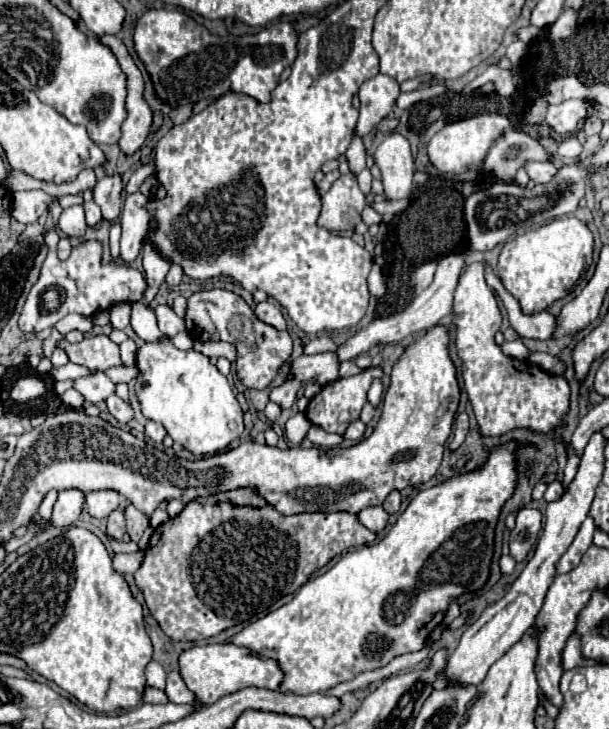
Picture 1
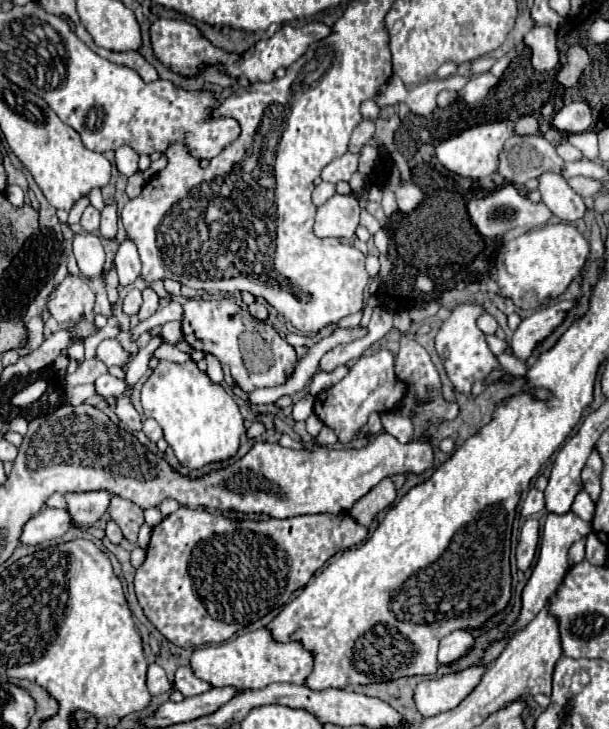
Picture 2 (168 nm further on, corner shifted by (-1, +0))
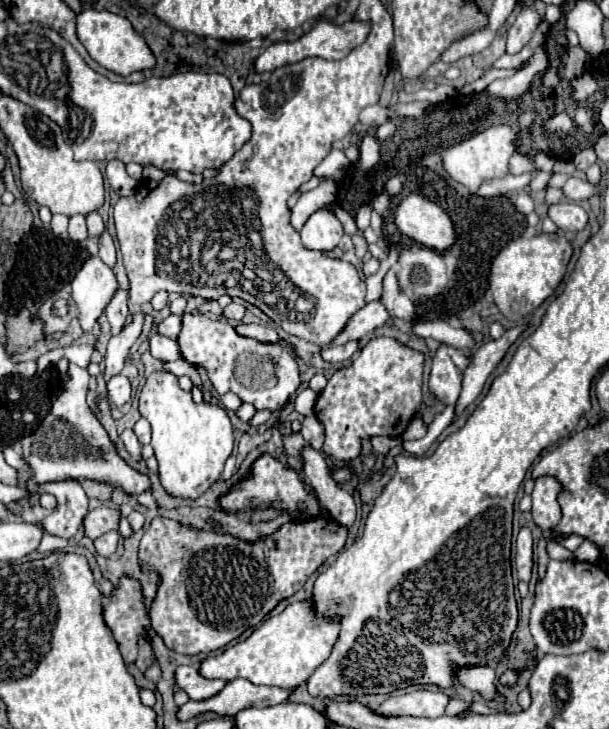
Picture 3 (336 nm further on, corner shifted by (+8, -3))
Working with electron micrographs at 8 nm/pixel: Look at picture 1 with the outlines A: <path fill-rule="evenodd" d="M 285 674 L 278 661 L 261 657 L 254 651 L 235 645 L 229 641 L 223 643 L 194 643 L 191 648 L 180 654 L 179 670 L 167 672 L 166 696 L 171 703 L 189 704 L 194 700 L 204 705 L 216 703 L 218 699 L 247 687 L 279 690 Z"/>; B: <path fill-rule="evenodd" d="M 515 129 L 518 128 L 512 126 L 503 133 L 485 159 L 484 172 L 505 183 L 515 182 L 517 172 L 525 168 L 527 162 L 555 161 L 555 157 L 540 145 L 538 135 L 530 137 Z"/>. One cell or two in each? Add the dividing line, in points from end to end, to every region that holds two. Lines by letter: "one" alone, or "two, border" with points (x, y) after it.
A: two, border (179, 670), (185, 685), (196, 699)
B: one

